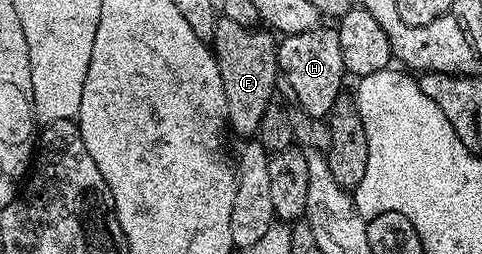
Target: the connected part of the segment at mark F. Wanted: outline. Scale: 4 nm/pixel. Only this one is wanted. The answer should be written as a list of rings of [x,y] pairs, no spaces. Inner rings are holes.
[[[219,16],[212,52],[220,67],[220,79],[224,83],[226,116],[229,124],[233,132],[235,129],[238,133],[253,134],[259,128],[265,109],[275,100],[274,84],[280,81],[275,34],[262,27],[253,29],[239,27],[232,23],[232,19]]]

